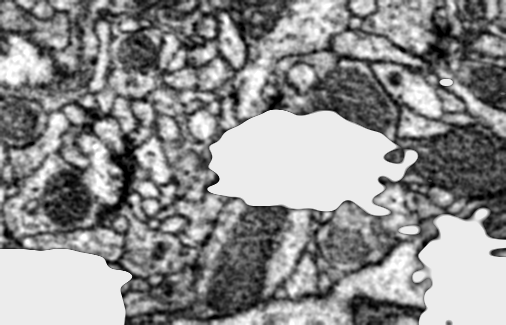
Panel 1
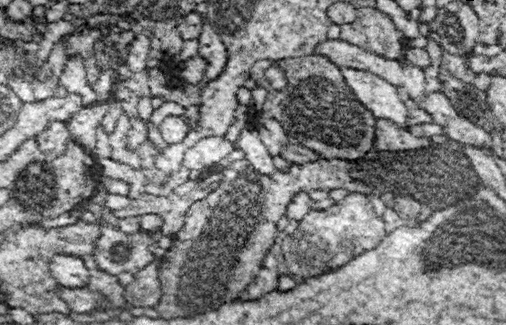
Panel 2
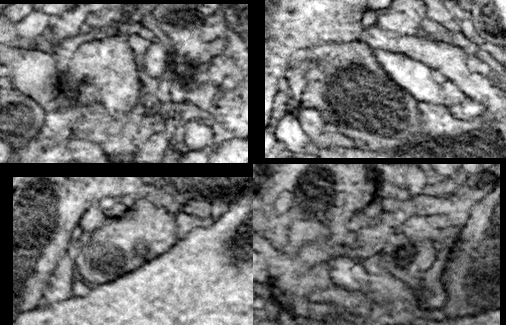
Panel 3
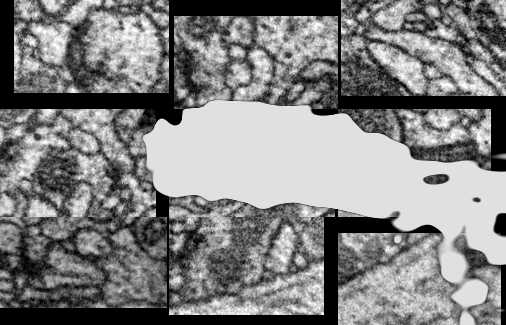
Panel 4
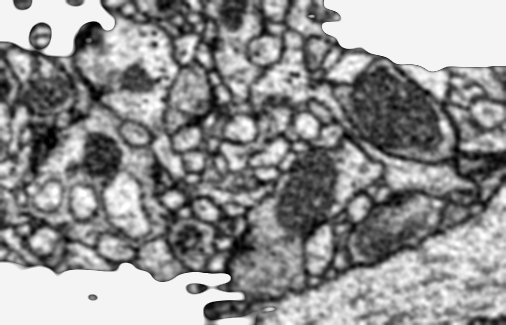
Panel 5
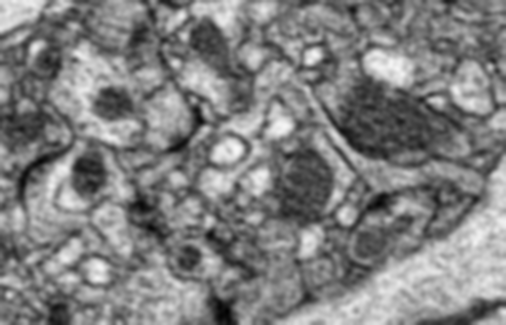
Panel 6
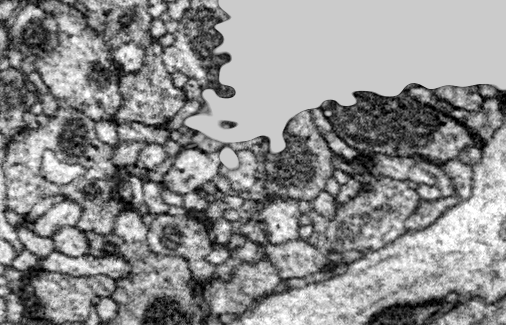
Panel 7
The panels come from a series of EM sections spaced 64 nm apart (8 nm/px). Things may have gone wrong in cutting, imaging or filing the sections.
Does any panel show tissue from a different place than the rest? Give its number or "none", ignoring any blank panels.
none

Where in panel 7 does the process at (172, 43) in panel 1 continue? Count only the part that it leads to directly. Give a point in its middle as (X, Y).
(129, 57)

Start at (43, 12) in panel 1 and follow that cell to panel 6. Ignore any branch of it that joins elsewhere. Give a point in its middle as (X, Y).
(41, 58)

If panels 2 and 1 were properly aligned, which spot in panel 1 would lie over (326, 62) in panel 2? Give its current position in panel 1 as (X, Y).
(352, 54)

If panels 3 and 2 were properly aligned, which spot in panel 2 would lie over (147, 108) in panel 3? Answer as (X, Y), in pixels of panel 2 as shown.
(125, 102)

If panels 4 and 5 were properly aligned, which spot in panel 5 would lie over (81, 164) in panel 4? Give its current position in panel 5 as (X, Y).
(124, 156)

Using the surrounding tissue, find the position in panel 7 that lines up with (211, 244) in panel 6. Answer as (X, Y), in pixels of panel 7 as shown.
(189, 223)

